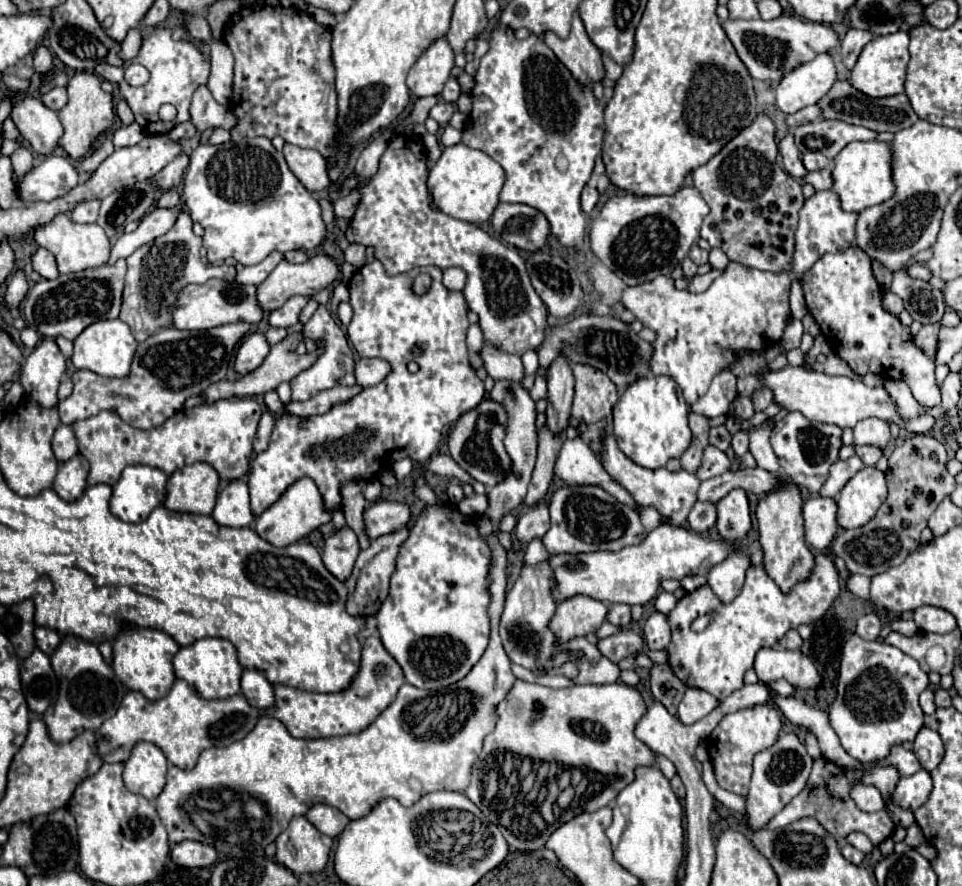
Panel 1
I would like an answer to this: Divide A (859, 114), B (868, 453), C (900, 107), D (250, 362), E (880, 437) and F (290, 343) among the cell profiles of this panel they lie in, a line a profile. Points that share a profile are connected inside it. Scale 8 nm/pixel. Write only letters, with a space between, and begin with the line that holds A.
A C
B
D
E
F

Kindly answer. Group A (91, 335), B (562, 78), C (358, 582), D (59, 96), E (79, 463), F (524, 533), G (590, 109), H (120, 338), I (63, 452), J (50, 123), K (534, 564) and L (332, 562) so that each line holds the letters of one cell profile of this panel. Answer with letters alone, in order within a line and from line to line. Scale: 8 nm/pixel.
A H
B G
C
D
E
F
I
J
K
L

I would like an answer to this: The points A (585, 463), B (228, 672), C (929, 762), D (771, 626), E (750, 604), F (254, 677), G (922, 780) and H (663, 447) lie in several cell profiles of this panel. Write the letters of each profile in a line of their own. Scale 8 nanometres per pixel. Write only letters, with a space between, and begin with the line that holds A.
A
B
C
D E
F
G
H

